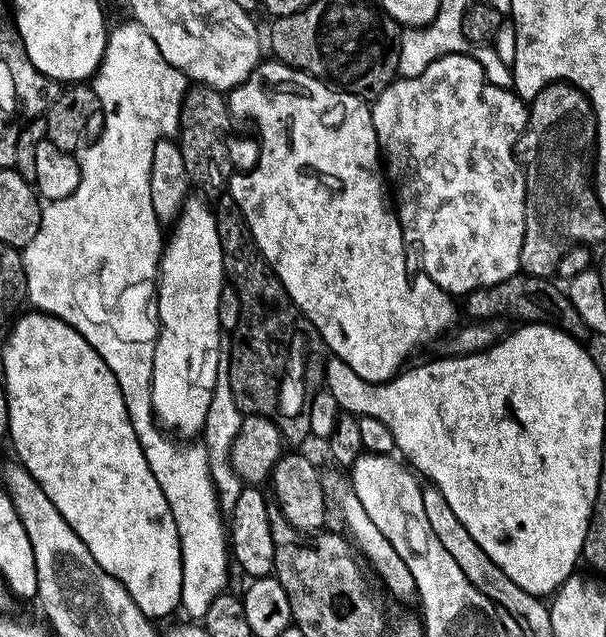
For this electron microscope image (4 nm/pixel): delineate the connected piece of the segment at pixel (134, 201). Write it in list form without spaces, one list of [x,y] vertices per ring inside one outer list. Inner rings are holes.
[[[127,20],[127,22],[120,23],[115,30],[113,27],[109,31],[106,51],[102,57],[102,62],[98,65],[98,73],[92,79],[92,85],[98,97],[100,119],[102,118],[102,131],[99,132],[98,139],[91,146],[89,144],[83,145],[77,151],[76,157],[78,167],[80,168],[80,184],[76,184],[76,192],[72,192],[72,196],[68,196],[64,200],[46,202],[42,208],[40,228],[36,228],[36,236],[32,236],[32,240],[26,246],[21,247],[20,253],[22,255],[22,263],[24,264],[24,276],[26,277],[26,298],[28,302],[34,305],[31,307],[35,311],[56,316],[60,320],[67,322],[72,328],[76,328],[76,332],[80,332],[80,336],[84,336],[84,340],[88,340],[88,344],[92,344],[92,348],[96,348],[96,352],[100,352],[104,364],[108,364],[108,368],[112,368],[112,376],[116,376],[116,384],[120,384],[120,392],[124,392],[124,404],[128,408],[128,416],[132,420],[132,428],[136,432],[136,440],[140,440],[140,448],[144,452],[144,460],[148,460],[148,468],[152,468],[152,476],[156,476],[156,484],[160,484],[160,492],[164,492],[164,500],[168,500],[168,508],[172,508],[172,516],[176,520],[176,532],[180,540],[180,556],[182,557],[181,613],[186,613],[183,615],[187,619],[202,620],[205,619],[208,608],[212,608],[212,600],[216,600],[216,596],[220,596],[227,589],[226,581],[230,578],[230,566],[232,570],[232,555],[228,549],[228,530],[224,525],[223,511],[229,512],[233,508],[237,498],[240,497],[240,492],[244,485],[242,478],[236,476],[236,472],[230,463],[232,440],[236,440],[236,432],[240,432],[240,424],[242,423],[244,414],[243,411],[238,409],[236,400],[232,400],[232,384],[230,383],[229,373],[222,372],[219,373],[218,383],[214,389],[214,399],[210,405],[210,416],[208,419],[210,454],[202,446],[179,444],[169,433],[164,432],[163,427],[159,425],[154,417],[152,388],[150,385],[152,384],[152,376],[154,375],[154,349],[158,343],[156,283],[158,280],[158,261],[162,258],[162,248],[164,245],[164,230],[159,223],[156,212],[152,212],[152,191],[148,189],[148,172],[152,168],[152,148],[156,148],[158,139],[177,135],[179,131],[178,121],[182,115],[182,101],[188,89],[188,79],[185,74],[180,73],[176,68],[172,68],[172,64],[168,64],[168,60],[164,60],[164,56],[160,56],[160,48],[156,48],[156,40],[152,40],[152,36],[148,36],[148,32],[144,32],[141,24],[133,20]],[[218,498],[222,501],[222,514],[218,511]]]

